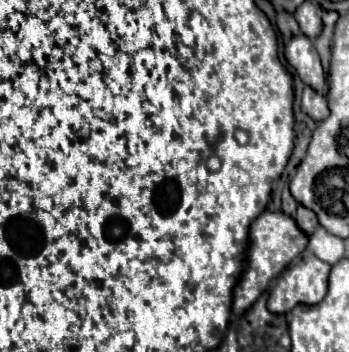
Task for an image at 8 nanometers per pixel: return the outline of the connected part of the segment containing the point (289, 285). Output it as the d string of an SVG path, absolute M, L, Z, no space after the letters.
M302 256L294 260L274 282L268 298L268 310L286 314L296 304L314 306L322 302L328 288L330 264L316 256Z

